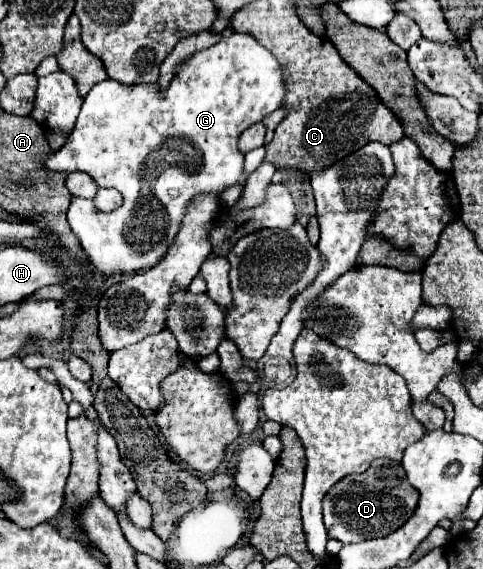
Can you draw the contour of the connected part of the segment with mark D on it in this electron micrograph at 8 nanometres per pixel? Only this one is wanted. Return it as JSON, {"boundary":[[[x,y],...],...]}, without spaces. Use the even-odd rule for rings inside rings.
{"boundary":[[[376,459],[364,473],[352,473],[328,491],[322,503],[322,515],[330,539],[358,543],[394,533],[414,515],[416,505],[418,491],[408,483],[402,465],[390,459]]]}

